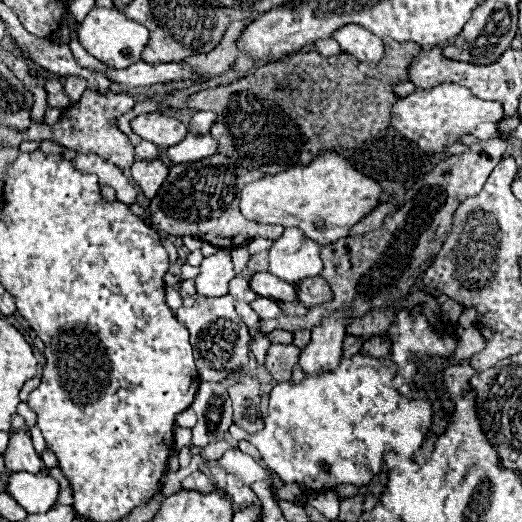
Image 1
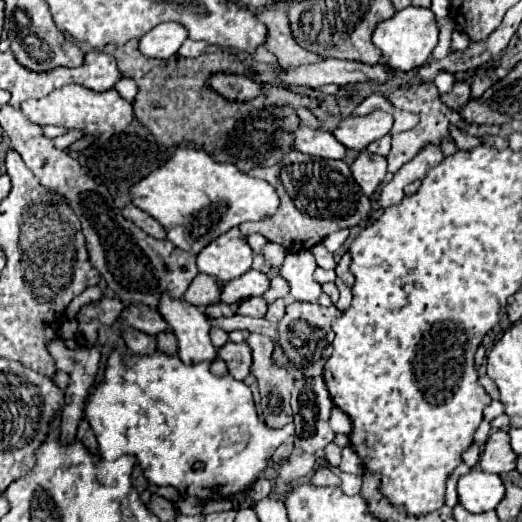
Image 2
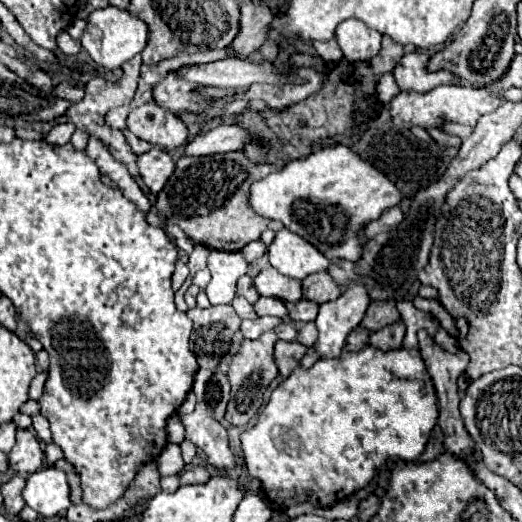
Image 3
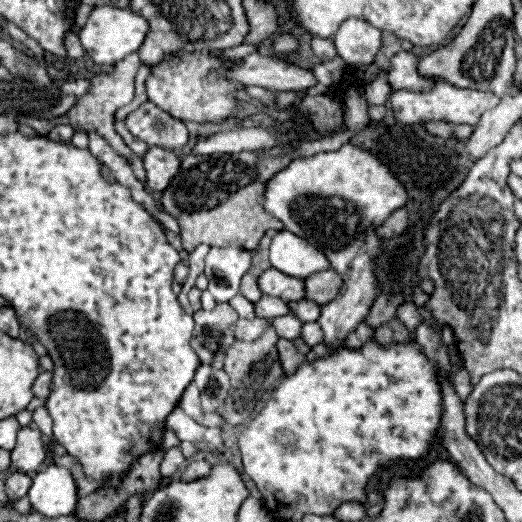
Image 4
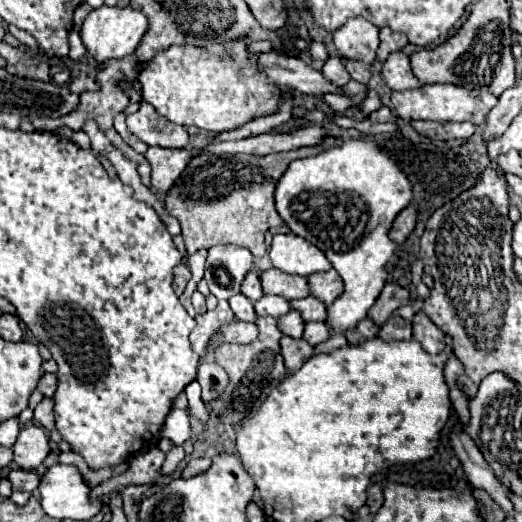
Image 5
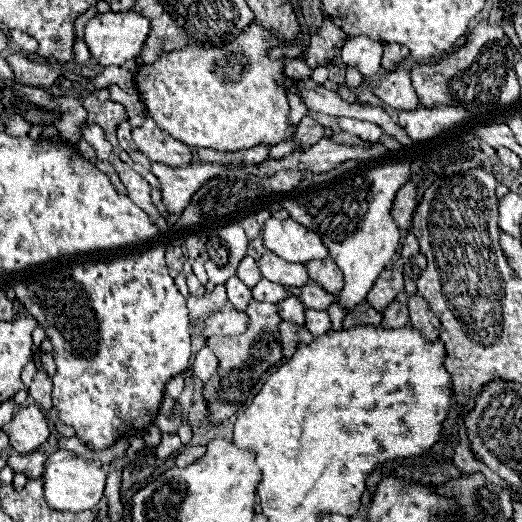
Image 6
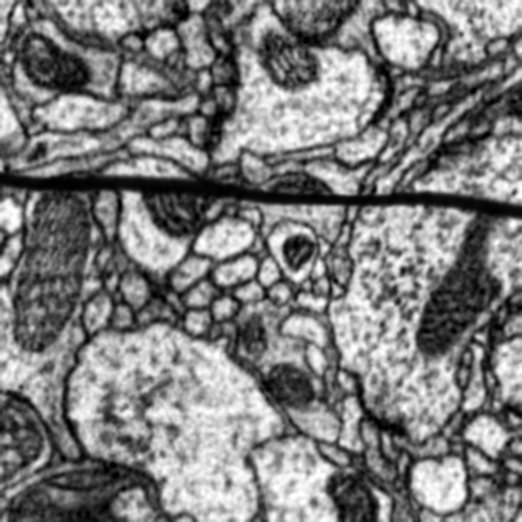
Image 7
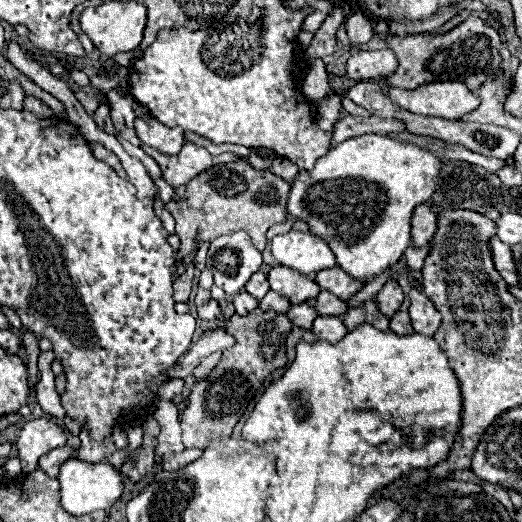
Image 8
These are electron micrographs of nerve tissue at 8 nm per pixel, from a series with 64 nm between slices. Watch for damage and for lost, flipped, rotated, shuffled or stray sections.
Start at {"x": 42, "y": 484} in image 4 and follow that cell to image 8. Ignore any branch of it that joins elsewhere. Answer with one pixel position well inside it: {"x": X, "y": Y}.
{"x": 86, "y": 487}

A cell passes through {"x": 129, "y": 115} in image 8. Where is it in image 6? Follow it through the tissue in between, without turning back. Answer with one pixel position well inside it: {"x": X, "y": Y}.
{"x": 124, "y": 133}

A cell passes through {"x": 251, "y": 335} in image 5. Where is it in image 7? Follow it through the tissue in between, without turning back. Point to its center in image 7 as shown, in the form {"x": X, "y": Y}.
{"x": 300, "y": 325}

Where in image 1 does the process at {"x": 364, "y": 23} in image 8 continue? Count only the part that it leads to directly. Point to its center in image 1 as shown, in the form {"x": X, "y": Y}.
{"x": 356, "y": 41}

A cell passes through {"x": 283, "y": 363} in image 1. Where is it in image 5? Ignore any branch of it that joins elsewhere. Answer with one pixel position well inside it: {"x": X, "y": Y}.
{"x": 295, "y": 351}

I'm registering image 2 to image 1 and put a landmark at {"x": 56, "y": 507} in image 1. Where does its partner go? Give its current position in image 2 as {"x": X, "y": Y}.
{"x": 465, "y": 507}

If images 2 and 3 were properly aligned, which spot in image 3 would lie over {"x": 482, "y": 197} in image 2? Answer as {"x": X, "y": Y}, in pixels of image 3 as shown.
{"x": 39, "y": 197}

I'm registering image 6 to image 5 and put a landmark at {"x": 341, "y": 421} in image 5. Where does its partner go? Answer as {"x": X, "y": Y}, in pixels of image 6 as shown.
{"x": 338, "y": 411}

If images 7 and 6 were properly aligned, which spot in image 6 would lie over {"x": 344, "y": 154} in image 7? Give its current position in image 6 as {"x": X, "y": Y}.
{"x": 180, "y": 157}

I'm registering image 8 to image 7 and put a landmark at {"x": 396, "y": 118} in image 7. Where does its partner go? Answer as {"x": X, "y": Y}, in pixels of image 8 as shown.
{"x": 123, "y": 104}

